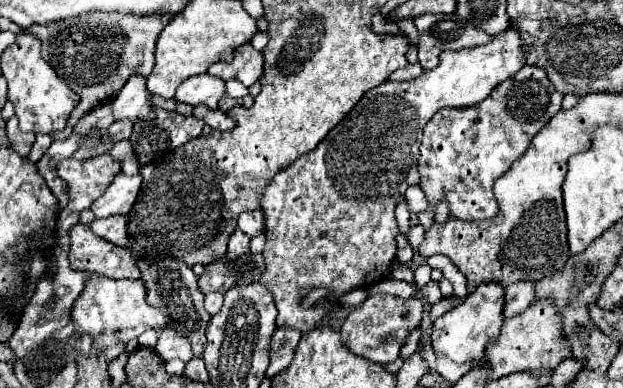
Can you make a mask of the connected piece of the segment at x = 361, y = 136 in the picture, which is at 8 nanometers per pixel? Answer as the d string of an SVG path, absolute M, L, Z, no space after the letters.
M509 25L507 31L501 31L499 35L495 35L487 45L479 45L479 47L469 47L467 51L445 51L443 55L439 55L439 65L431 71L423 71L417 79L411 79L411 81L403 81L403 83L393 83L393 81L387 81L371 91L367 91L363 95L363 99L353 107L351 113L347 113L347 117L333 129L325 135L325 139L313 149L309 151L307 155L301 155L295 163L291 163L287 169L279 171L275 175L275 179L271 181L271 185L267 187L265 195L263 195L263 201L261 201L261 209L265 213L265 237L267 237L267 245L265 245L265 251L263 251L263 257L265 257L265 263L267 263L267 271L263 273L261 277L261 285L265 285L273 297L275 297L275 305L279 309L279 317L277 317L277 325L279 327L293 327L293 329L299 329L301 333L307 333L311 331L319 321L321 317L325 315L323 309L303 309L301 307L301 297L297 295L297 291L305 285L311 285L311 287L327 287L333 295L331 295L331 301L335 301L339 295L347 293L347 291L353 291L353 289L367 289L369 285L373 285L375 281L381 281L387 277L389 273L389 267L391 267L391 259L395 259L395 237L399 233L399 227L397 227L397 221L395 221L395 207L397 203L405 197L405 191L407 187L411 185L417 185L419 183L419 171L417 171L417 159L419 159L419 135L423 131L423 127L427 125L427 121L443 107L471 107L471 105L477 105L481 103L485 97L489 97L489 93L501 83L505 81L507 77L515 75L523 65L525 65L525 53L523 53L523 41L521 41L521 35L515 27Z

